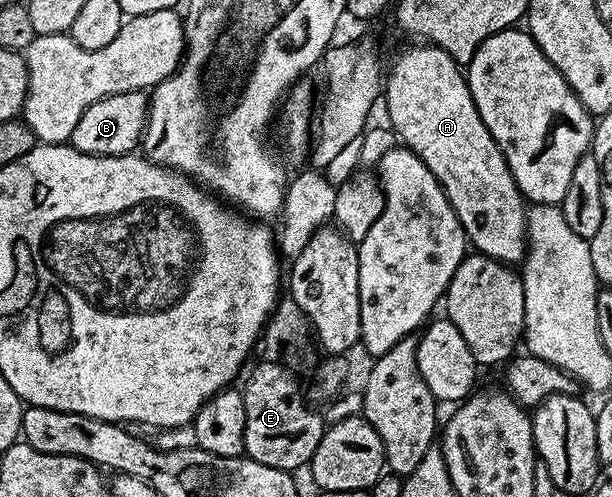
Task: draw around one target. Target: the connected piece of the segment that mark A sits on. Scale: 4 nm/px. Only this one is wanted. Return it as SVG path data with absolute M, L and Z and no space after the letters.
M429 44L414 45L418 46L408 47L407 50L391 64L390 75L387 73L384 78L386 114L390 117L390 122L394 125L395 132L402 137L399 138L401 145L412 152L416 152L416 156L420 156L420 160L428 168L428 172L432 172L432 176L436 176L436 180L441 184L443 192L446 193L446 199L452 204L452 208L464 228L469 245L473 247L477 253L486 254L489 258L495 258L498 262L505 262L507 264L521 263L526 257L526 248L528 245L528 239L526 237L526 211L528 209L528 202L527 199L523 198L522 189L516 184L516 180L510 171L510 166L506 162L506 157L500 152L500 148L496 144L492 132L488 132L484 120L480 120L480 112L472 100L472 92L470 91L470 85L466 83L466 75L463 67L448 52L444 52L438 46L431 46Z

